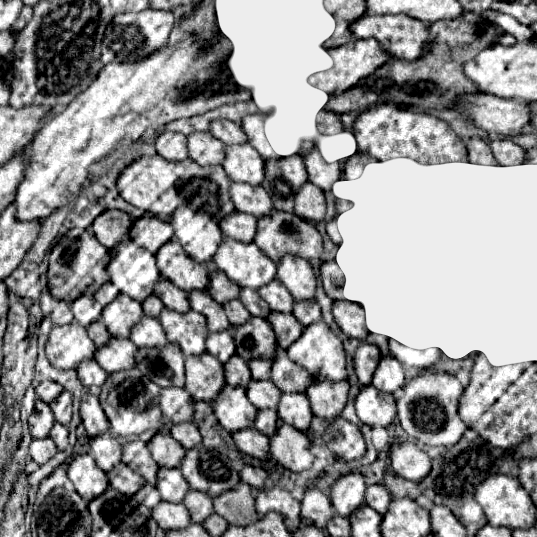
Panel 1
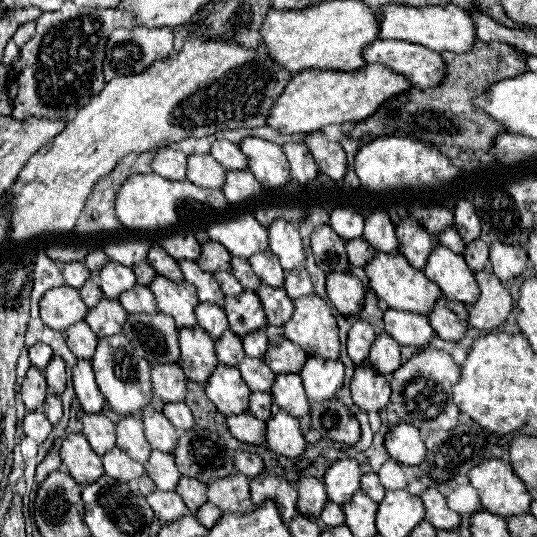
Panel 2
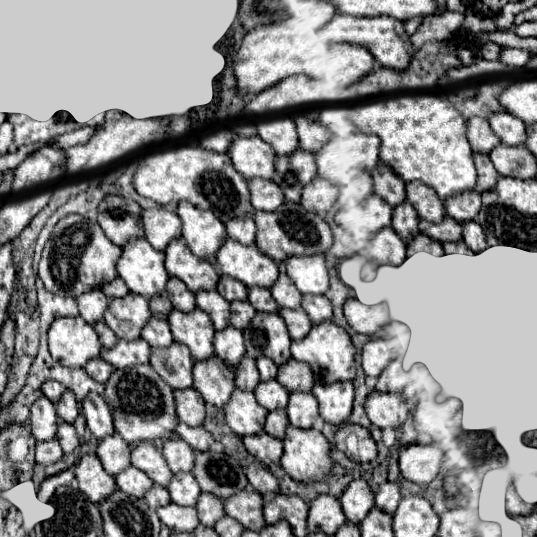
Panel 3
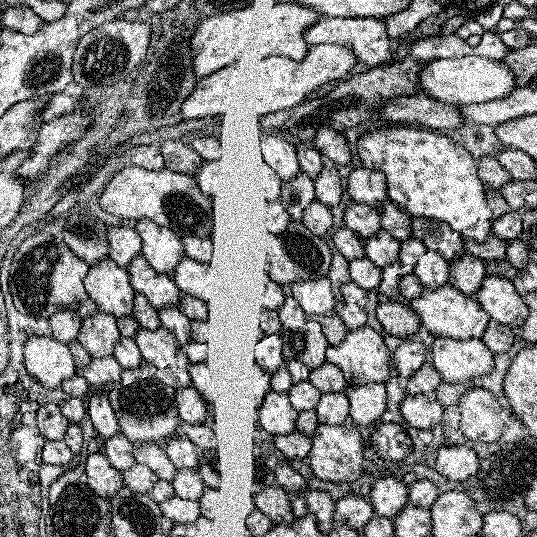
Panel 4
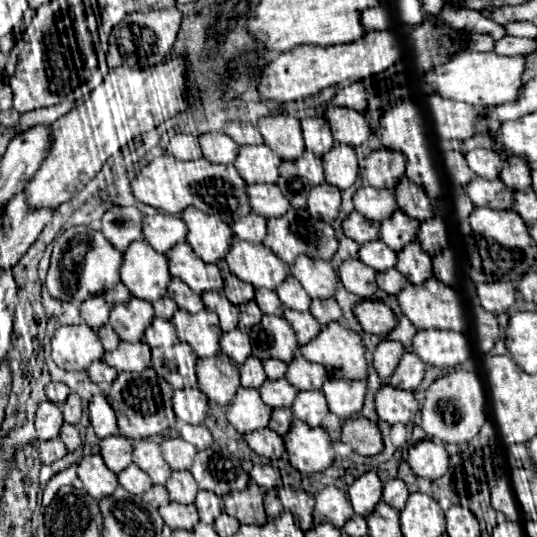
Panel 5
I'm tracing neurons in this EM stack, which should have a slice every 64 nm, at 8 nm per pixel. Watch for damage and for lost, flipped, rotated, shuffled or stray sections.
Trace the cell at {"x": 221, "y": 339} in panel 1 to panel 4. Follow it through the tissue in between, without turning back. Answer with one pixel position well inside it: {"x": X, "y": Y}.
{"x": 268, "y": 348}

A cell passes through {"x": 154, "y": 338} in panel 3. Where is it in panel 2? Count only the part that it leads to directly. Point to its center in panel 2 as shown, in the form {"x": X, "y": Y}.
{"x": 140, "y": 301}

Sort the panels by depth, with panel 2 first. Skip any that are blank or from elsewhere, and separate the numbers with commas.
2, 1, 5, 3, 4

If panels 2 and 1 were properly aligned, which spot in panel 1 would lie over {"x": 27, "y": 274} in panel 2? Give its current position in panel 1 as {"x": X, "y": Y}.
{"x": 33, "y": 309}

